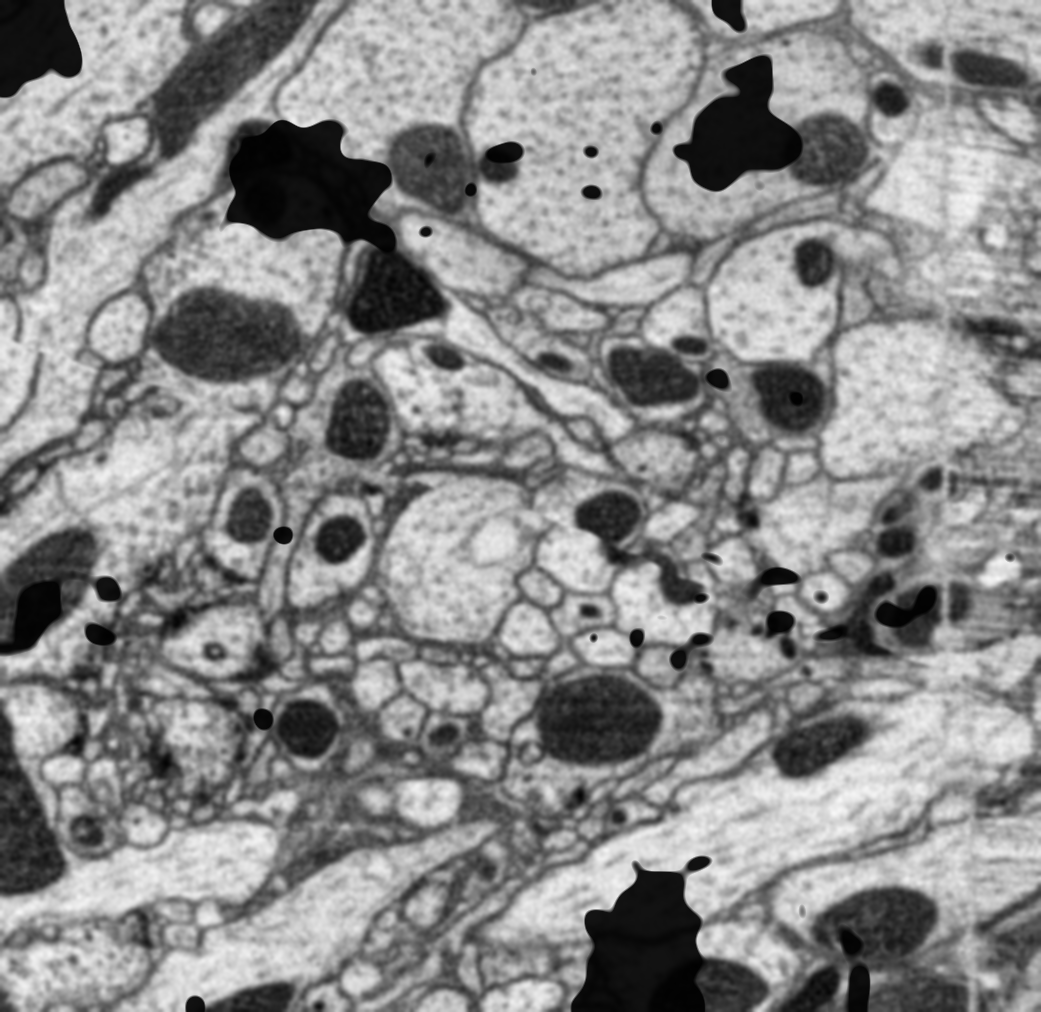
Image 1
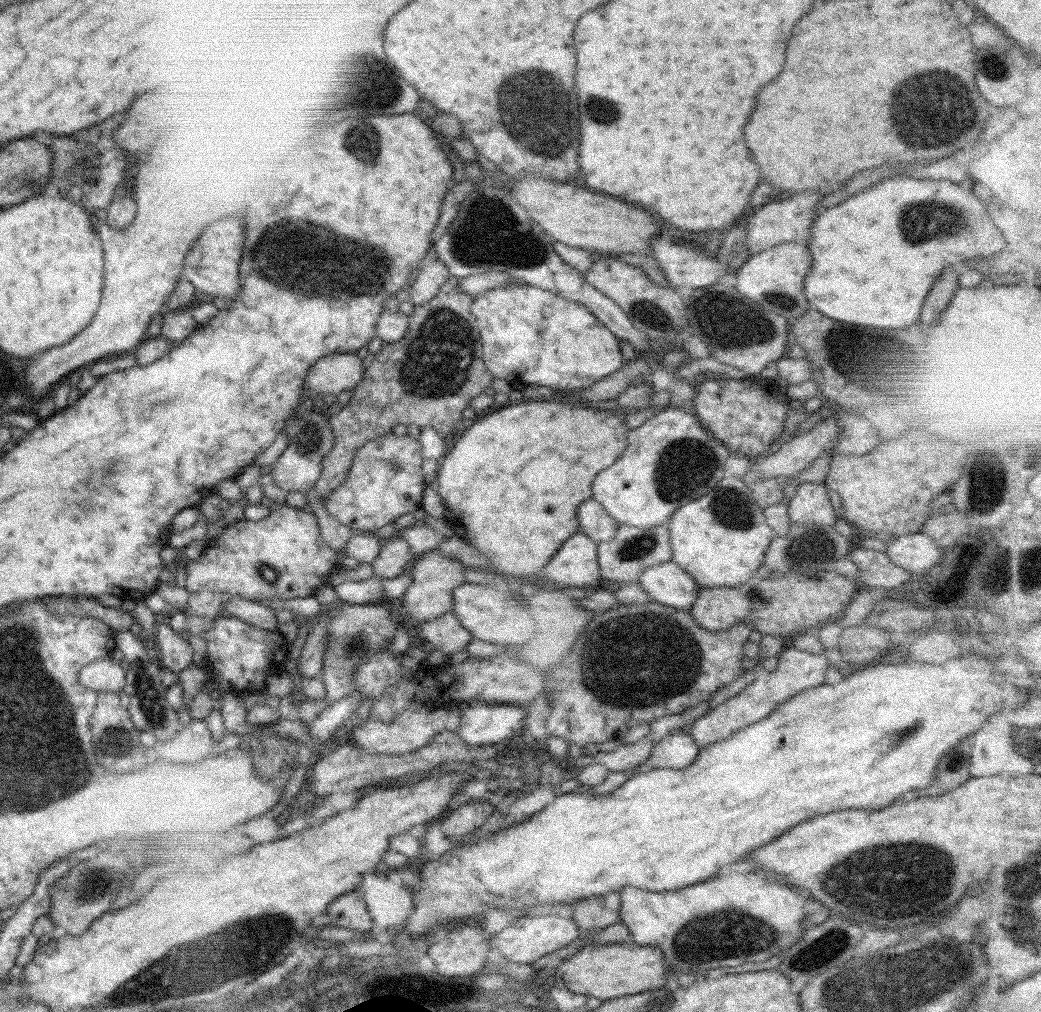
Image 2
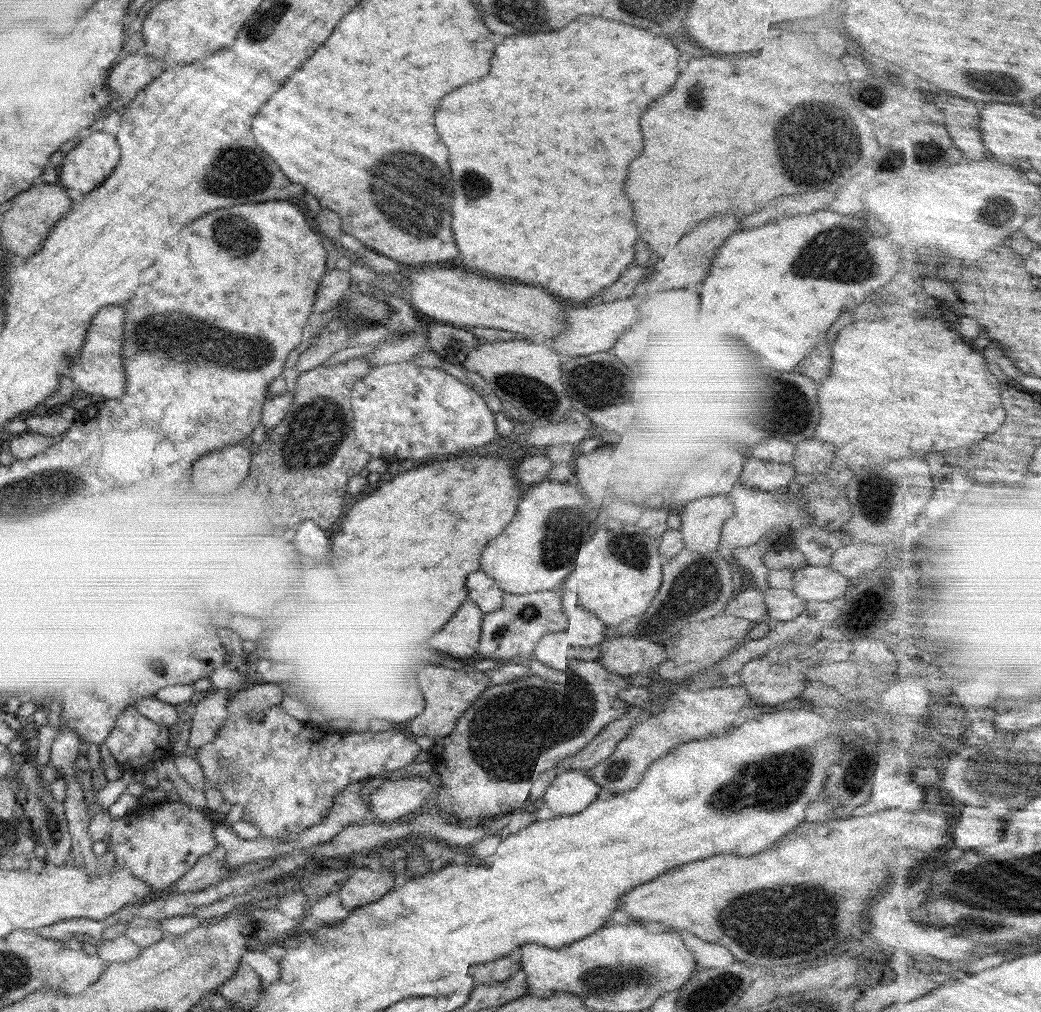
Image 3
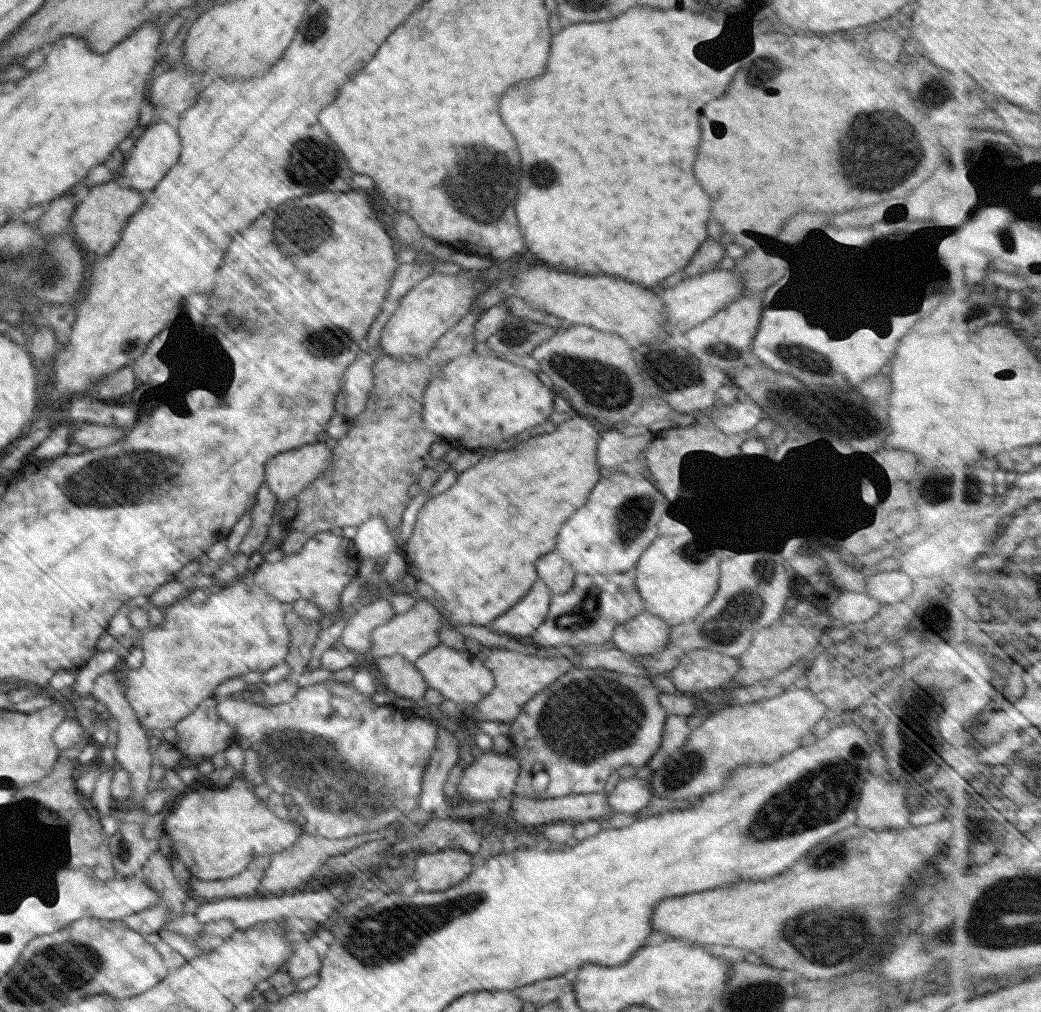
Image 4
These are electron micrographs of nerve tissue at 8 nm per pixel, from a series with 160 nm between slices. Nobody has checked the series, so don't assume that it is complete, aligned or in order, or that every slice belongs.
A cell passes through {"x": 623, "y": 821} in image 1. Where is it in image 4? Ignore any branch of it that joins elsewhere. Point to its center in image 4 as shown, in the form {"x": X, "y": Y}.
{"x": 632, "y": 795}

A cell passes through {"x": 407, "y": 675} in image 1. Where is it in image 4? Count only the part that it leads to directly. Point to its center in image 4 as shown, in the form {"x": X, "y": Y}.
{"x": 461, "y": 678}

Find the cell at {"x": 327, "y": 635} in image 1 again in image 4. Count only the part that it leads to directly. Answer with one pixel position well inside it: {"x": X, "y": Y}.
{"x": 358, "y": 635}

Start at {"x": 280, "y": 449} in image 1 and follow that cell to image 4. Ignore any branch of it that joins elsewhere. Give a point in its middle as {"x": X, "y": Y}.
{"x": 289, "y": 474}

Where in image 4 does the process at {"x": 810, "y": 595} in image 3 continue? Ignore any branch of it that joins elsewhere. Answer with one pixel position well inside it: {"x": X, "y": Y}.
{"x": 888, "y": 588}

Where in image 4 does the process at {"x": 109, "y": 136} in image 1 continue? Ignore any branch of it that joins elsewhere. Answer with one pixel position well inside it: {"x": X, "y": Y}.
{"x": 155, "y": 153}

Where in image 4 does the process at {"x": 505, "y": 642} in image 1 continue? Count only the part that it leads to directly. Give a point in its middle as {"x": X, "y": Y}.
{"x": 524, "y": 620}

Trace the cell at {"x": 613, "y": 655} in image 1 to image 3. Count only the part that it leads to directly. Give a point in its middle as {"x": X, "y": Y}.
{"x": 576, "y": 627}

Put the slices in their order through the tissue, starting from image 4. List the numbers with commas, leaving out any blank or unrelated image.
4, 3, 2, 1

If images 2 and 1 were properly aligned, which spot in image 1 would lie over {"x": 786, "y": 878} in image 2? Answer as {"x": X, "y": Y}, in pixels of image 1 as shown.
{"x": 759, "y": 932}

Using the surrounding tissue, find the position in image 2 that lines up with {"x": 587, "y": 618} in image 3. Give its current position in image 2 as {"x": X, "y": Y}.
{"x": 698, "y": 574}

